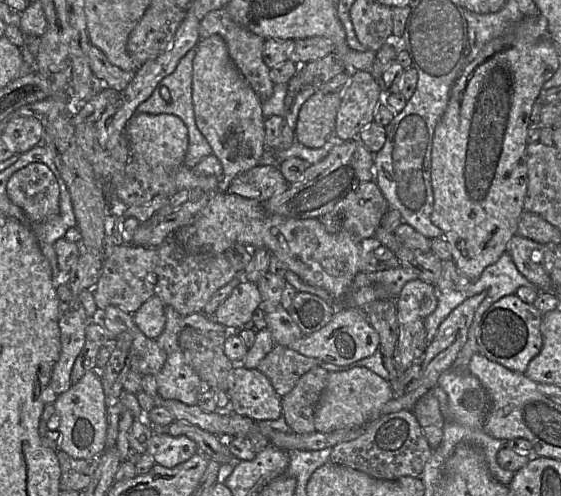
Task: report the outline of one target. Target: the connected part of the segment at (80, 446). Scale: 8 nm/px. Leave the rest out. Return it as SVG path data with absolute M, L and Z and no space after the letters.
M87 371L78 382L72 383L67 391L58 396L54 405L60 418L58 426L60 431L59 449L76 459L98 457L106 449L107 434L106 396L100 371Z

